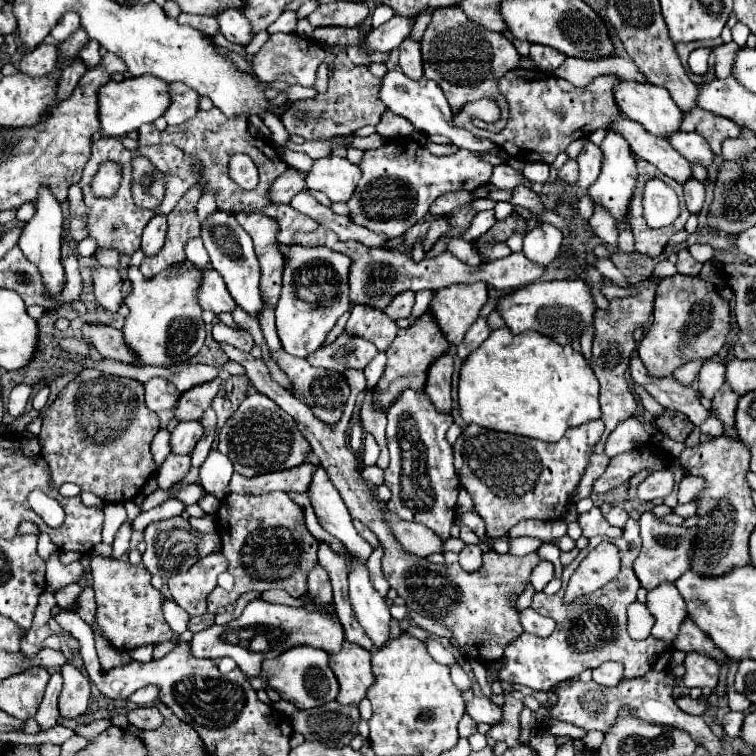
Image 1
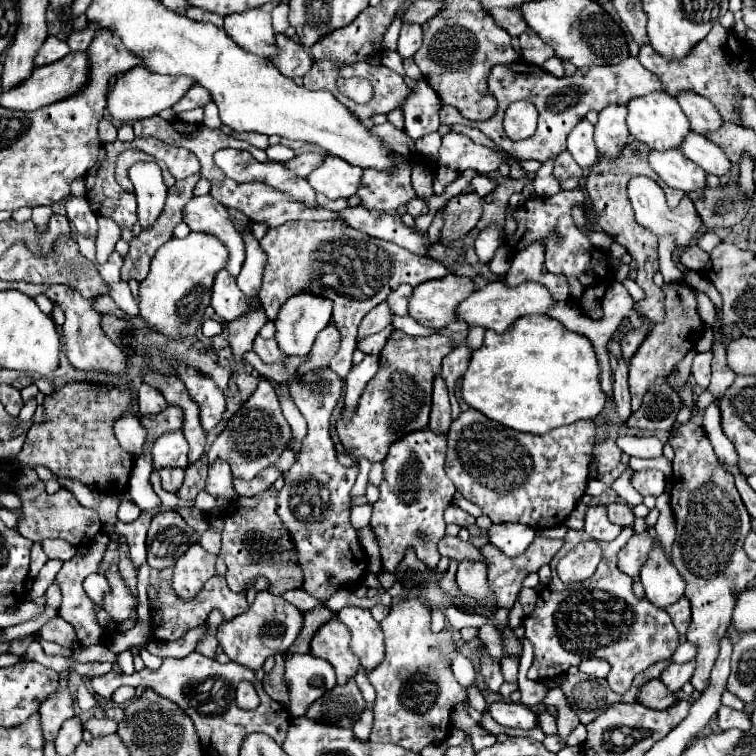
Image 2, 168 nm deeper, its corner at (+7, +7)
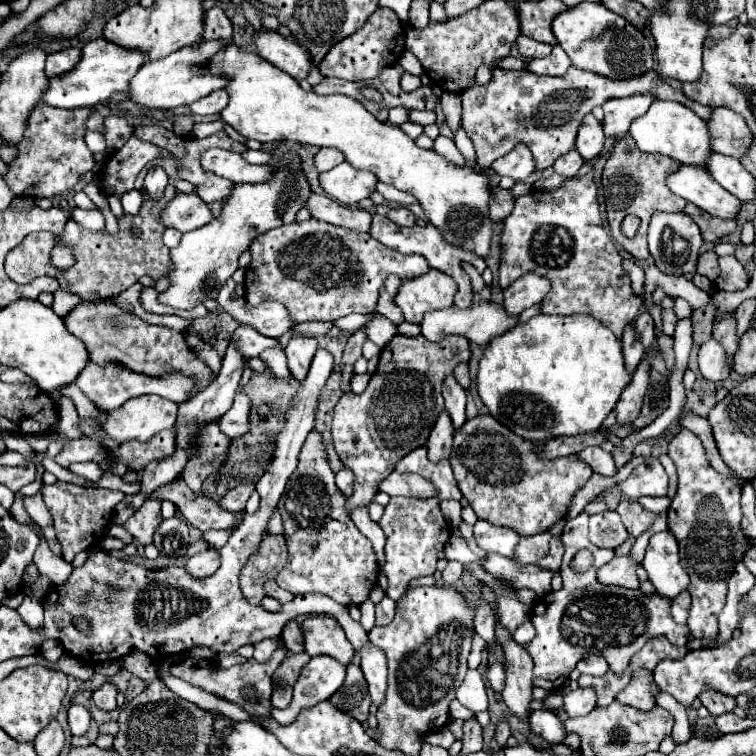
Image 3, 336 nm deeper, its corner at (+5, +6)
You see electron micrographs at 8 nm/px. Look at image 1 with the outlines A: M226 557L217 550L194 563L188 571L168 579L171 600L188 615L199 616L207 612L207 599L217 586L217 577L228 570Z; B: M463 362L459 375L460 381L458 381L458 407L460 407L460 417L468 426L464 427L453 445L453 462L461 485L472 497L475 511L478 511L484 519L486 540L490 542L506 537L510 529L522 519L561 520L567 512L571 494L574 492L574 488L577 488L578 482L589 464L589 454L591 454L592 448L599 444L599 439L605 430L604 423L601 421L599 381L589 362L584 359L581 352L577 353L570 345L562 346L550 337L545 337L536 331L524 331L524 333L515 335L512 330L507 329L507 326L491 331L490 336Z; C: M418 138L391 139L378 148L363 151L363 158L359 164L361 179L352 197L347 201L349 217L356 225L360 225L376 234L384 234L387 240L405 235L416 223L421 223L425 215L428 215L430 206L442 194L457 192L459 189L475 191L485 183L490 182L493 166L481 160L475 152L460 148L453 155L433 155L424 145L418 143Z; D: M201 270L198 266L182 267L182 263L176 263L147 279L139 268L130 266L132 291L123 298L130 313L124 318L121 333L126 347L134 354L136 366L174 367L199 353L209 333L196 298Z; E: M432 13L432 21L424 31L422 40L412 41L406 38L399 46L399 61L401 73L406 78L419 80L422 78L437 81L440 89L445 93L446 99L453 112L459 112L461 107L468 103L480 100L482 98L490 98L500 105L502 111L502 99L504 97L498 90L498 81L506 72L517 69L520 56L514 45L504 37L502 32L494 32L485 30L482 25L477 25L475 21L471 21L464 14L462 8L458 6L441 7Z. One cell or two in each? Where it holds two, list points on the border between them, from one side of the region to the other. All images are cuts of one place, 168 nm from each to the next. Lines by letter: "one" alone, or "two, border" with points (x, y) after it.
A: one
B: two, border (600, 418), (570, 427), (559, 439), (552, 442), (485, 428), (478, 424), (468, 425)
C: one
D: one
E: two, border (419, 42), (421, 60), (424, 77)

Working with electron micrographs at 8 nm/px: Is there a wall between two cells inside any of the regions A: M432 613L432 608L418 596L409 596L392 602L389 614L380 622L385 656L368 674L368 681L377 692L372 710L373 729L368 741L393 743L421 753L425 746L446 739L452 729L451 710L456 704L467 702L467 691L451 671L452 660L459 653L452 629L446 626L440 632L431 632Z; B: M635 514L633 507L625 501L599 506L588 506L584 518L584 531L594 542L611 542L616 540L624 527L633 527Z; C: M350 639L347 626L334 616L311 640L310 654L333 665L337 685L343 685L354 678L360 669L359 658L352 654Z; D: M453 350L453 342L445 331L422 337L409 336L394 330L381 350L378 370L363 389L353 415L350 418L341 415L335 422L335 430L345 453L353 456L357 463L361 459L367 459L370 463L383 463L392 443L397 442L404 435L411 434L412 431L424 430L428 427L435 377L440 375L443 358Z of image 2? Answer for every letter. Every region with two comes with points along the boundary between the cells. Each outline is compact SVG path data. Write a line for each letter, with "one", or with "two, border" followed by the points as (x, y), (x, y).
A: one
B: two, border (607, 507), (608, 519), (623, 527)
C: one
D: one

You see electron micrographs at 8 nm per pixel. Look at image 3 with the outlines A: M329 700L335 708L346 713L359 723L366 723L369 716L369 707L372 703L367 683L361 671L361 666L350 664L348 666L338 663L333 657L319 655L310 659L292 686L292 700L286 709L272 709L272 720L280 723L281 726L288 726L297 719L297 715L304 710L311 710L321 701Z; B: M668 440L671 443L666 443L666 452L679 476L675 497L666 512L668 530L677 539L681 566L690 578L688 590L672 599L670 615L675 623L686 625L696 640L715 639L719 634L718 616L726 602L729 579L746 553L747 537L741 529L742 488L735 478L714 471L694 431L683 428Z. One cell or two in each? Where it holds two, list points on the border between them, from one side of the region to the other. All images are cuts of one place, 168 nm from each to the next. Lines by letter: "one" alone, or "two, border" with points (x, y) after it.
A: two, border (346, 666), (342, 683), (329, 699)
B: two, border (688, 590), (690, 607), (686, 624)

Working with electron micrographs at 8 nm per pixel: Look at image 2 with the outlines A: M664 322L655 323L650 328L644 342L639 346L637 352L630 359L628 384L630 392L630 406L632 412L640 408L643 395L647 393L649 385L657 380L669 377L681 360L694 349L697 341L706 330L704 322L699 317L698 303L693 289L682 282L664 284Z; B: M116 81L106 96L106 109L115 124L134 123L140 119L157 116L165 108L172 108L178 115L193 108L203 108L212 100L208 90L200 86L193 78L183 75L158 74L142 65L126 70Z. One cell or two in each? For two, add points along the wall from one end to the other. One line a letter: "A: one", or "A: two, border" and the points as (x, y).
A: one
B: two, border (198, 83), (195, 83), (172, 107)

